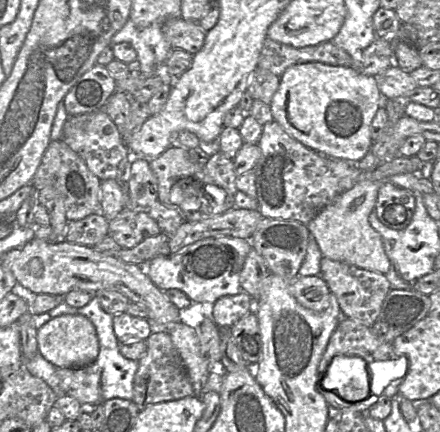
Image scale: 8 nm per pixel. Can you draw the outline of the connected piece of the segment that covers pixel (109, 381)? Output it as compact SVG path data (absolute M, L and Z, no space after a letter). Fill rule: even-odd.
M93 295L91 301L81 308L75 308L62 301L50 312L51 318L63 314L86 316L95 326L99 340L99 354L94 364L101 370L101 394L104 401L112 398L122 398L133 400L133 382L135 373L139 367L138 360L130 360L122 355L119 350L119 340L117 339L114 328L114 316L107 313L100 305L98 298Z

